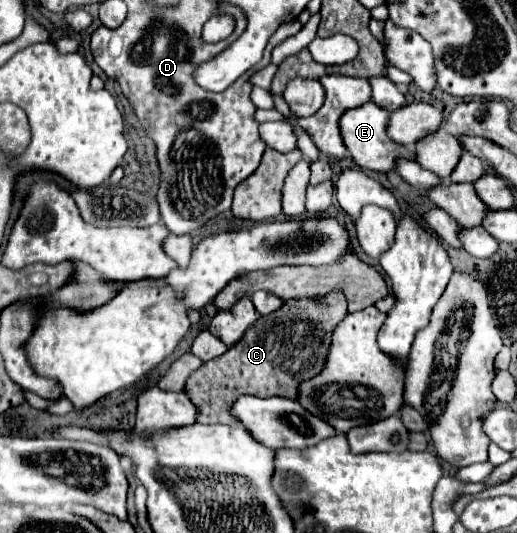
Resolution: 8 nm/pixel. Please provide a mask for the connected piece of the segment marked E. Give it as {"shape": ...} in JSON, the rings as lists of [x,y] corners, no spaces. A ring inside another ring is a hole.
{"shape":[[[368,101],[356,109],[348,109],[342,117],[340,117],[340,135],[344,141],[344,147],[350,151],[354,163],[360,169],[368,169],[368,171],[380,171],[386,173],[390,169],[394,169],[394,159],[396,157],[410,157],[414,159],[414,153],[410,153],[404,145],[394,143],[388,135],[386,135],[386,121],[388,121],[388,111],[380,109],[376,103]]]}

